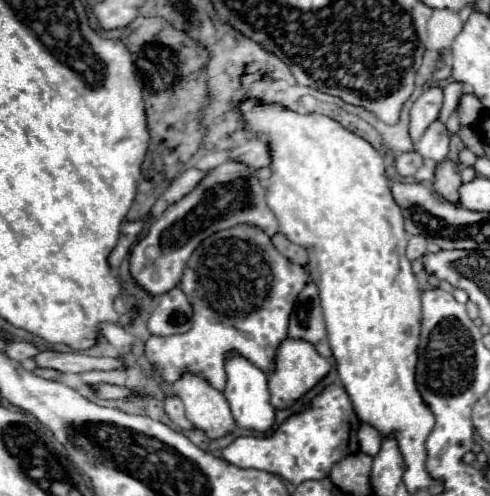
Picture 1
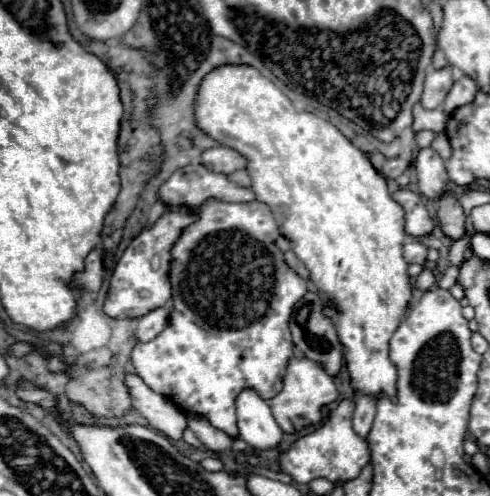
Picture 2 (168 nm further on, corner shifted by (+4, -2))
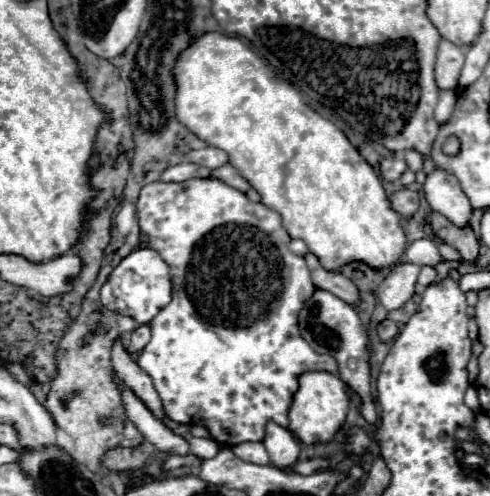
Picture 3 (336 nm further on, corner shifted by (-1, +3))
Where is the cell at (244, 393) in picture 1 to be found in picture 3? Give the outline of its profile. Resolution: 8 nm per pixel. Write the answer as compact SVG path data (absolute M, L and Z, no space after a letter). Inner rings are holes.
M268 423L266 427L266 437L264 437L264 447L270 455L270 461L286 471L286 473L292 473L292 467L296 465L298 457L300 457L300 445L292 439L290 431L280 427L280 425L274 425L274 423Z

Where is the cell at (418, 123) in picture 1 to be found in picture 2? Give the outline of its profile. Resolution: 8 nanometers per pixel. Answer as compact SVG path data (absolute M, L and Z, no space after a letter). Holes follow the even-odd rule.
M447 66L443 70L429 70L429 74L425 78L423 96L421 96L421 104L425 110L435 110L445 102L445 96L453 86L451 72L453 72L451 66Z

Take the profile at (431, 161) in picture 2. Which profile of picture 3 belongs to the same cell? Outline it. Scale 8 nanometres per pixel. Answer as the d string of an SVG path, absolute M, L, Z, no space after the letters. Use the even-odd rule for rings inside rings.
M434 169L424 183L424 197L430 203L432 211L442 213L452 225L468 227L472 217L472 205L464 195L458 179L442 169Z

